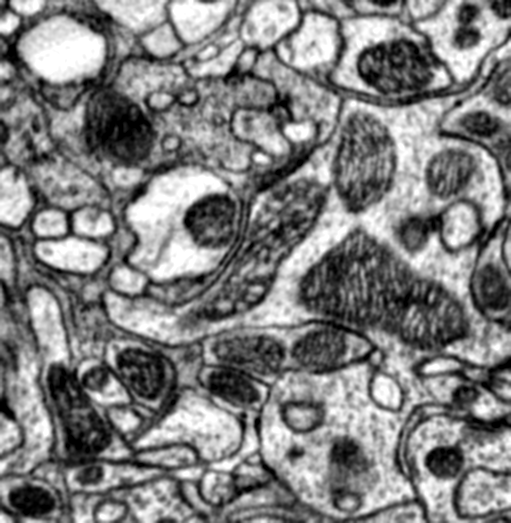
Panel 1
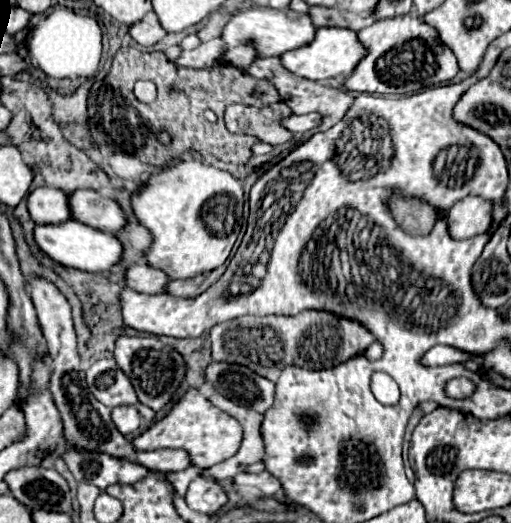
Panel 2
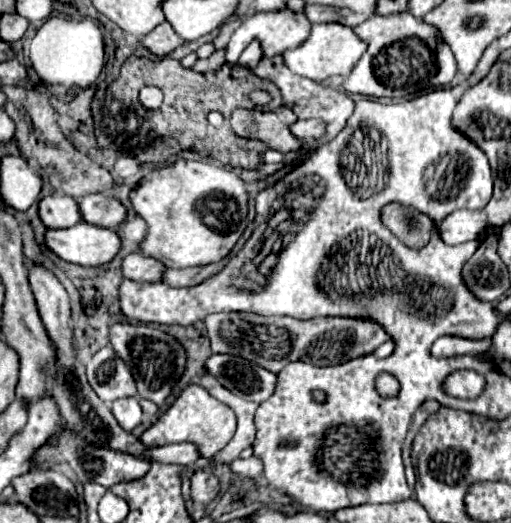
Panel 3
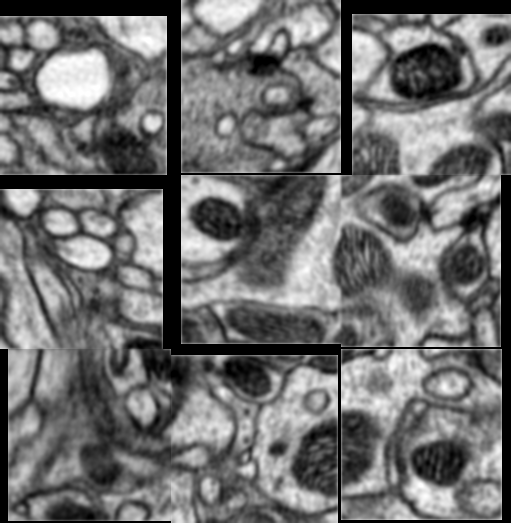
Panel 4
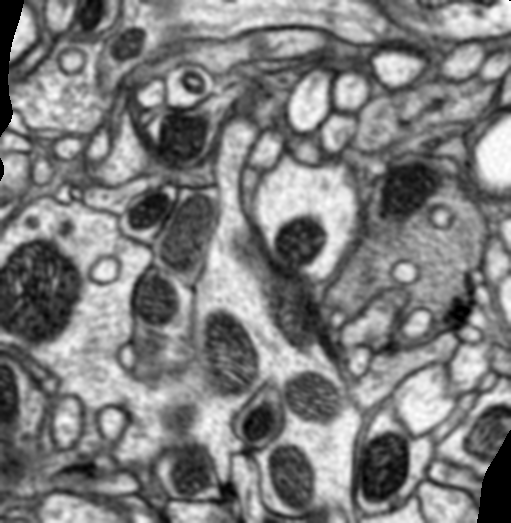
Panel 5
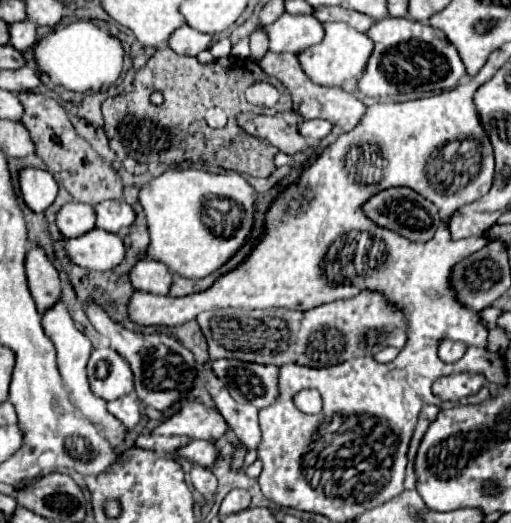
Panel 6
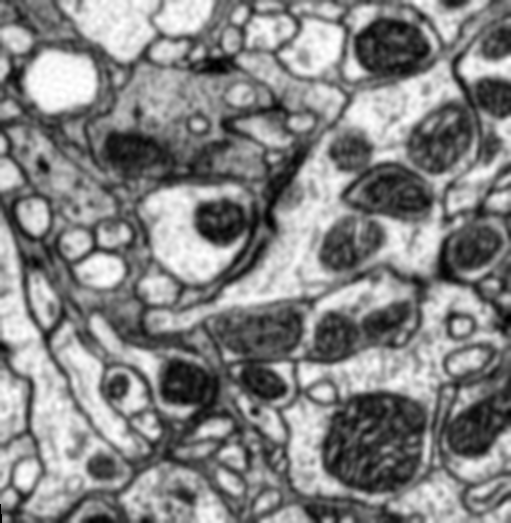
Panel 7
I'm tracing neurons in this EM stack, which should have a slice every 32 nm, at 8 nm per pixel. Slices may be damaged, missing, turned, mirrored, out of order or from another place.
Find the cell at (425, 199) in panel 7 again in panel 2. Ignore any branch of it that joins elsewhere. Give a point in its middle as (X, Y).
(415, 216)

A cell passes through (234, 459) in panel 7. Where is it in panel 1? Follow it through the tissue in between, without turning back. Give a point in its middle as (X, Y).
(171, 458)

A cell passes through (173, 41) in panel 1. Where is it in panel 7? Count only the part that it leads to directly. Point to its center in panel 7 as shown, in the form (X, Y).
(164, 52)

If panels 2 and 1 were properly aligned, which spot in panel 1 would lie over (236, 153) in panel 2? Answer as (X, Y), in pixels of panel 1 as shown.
(240, 161)

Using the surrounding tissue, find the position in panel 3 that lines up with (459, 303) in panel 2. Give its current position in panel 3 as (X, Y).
(457, 296)

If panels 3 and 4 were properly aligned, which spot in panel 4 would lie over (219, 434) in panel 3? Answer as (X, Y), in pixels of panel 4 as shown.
(222, 437)

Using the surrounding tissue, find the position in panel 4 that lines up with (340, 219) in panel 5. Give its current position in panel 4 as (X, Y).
(187, 190)

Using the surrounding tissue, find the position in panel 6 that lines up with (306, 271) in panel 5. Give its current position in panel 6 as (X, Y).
(242, 199)

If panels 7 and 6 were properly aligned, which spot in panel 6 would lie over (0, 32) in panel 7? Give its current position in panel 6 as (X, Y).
(32, 1)

